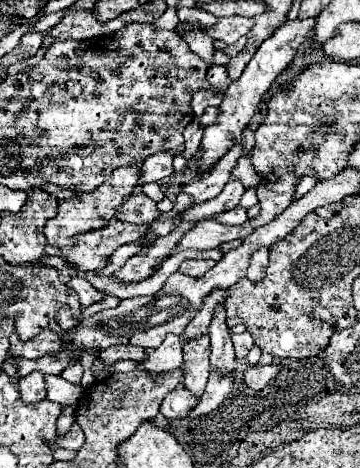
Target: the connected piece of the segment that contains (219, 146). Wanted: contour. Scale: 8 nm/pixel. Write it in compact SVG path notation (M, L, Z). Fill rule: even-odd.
M308 17L308 19L294 19L294 21L286 21L282 27L278 27L278 31L274 31L274 35L270 39L266 39L258 51L254 53L254 57L250 59L250 63L246 65L242 77L238 83L232 83L224 95L224 101L220 103L220 115L218 121L210 127L204 129L204 137L202 137L202 159L200 159L200 171L208 171L210 167L216 165L216 161L226 155L230 151L230 147L240 143L242 131L244 127L250 123L254 111L258 109L258 103L262 99L262 95L270 89L270 85L274 83L274 79L282 73L282 69L286 69L290 65L290 61L294 59L300 43L308 37L308 33L316 27L316 19Z

